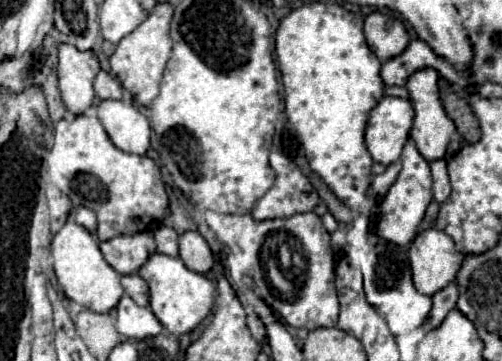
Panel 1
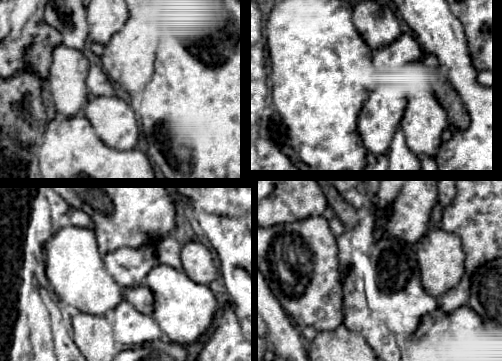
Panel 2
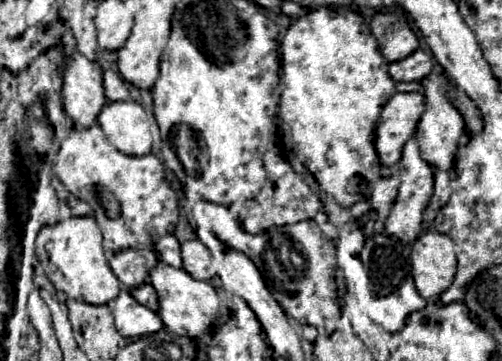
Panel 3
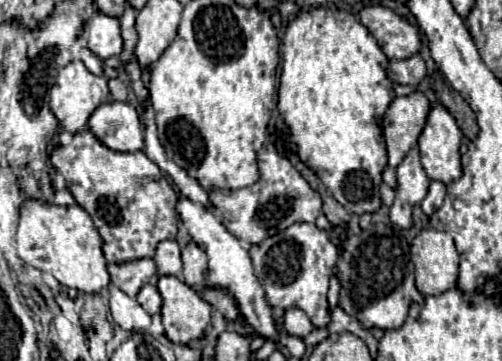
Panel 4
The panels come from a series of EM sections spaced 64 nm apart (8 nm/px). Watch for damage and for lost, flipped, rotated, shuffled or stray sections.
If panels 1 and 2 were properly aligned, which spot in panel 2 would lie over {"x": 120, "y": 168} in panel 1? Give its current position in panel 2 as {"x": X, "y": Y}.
{"x": 109, "y": 165}

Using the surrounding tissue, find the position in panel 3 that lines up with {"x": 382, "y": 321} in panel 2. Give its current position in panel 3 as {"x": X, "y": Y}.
{"x": 377, "y": 321}

